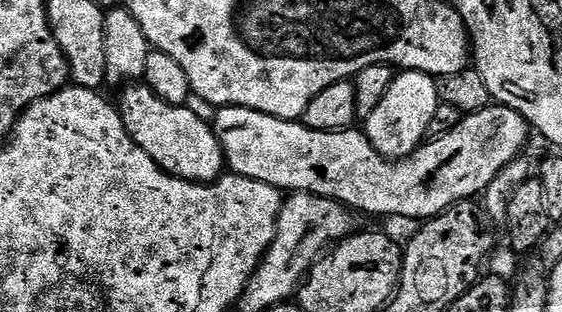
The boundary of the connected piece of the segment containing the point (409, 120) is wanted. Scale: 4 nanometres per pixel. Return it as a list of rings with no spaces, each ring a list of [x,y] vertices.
[[[403,70],[395,76],[383,102],[372,111],[372,115],[365,118],[365,135],[379,154],[401,160],[415,153],[423,144],[439,108],[437,80],[426,73]]]

